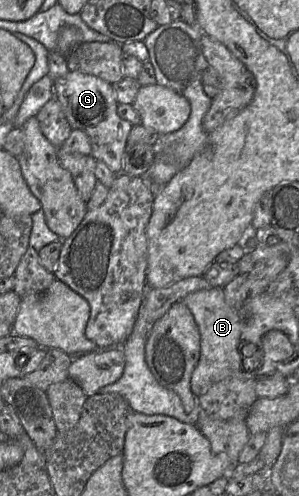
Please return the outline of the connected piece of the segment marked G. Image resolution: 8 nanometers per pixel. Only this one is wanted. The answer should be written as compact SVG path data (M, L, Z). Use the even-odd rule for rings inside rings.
M69 71L53 82L53 91L72 130L81 130L88 135L91 156L104 162L115 174L122 173L122 158L133 125L119 117L119 104L112 84L93 75Z

